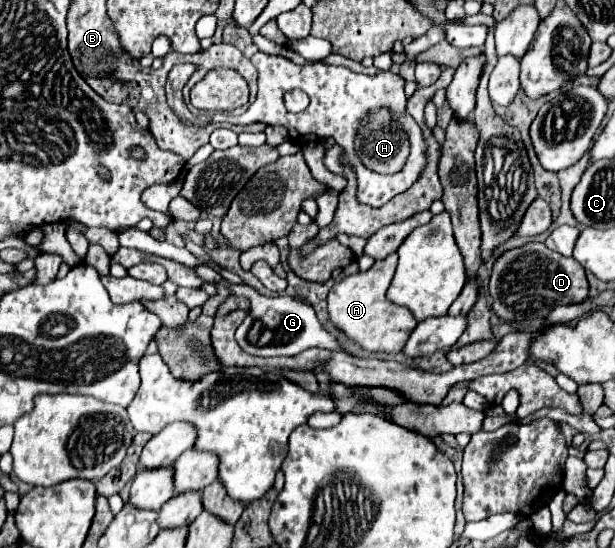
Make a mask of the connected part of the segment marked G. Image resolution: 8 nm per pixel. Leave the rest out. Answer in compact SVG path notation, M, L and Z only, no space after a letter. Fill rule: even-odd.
M255 294L249 300L251 300L251 314L243 320L243 324L235 332L237 344L247 354L253 354L253 356L295 356L295 354L299 354L299 352L303 352L307 348L325 348L325 350L331 350L331 352L347 352L335 340L335 336L331 336L321 326L321 322L315 316L313 306L309 306L305 302L299 302L299 300L291 298L291 296L269 298L269 296ZM265 328L273 334L273 340L263 346L261 338L263 338Z

